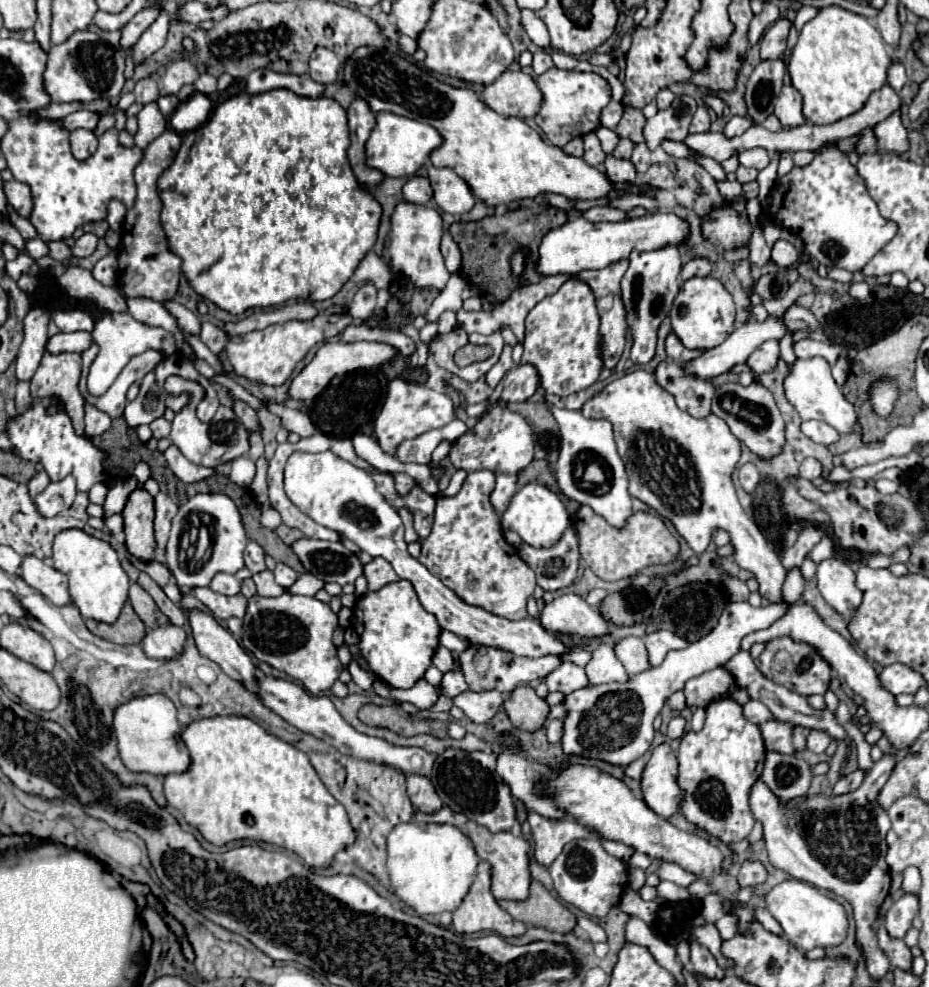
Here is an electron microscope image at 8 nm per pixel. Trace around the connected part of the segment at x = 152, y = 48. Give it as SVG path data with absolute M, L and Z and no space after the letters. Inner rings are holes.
M163 9L161 15L147 27L147 31L141 35L141 39L133 47L135 65L141 63L143 59L147 59L149 55L153 55L157 49L161 49L165 45L167 31L169 31L169 13L167 13L167 9Z

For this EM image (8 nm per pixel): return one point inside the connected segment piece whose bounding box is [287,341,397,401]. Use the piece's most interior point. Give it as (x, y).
(332, 359)

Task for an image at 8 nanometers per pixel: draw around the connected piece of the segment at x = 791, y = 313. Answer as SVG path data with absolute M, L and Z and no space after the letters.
M793 303L783 315L781 315L781 321L785 323L785 327L789 329L789 331L799 331L799 329L817 329L817 319L815 319L815 315L809 311L809 309L805 309L805 307L801 307L801 305L797 305L797 303Z

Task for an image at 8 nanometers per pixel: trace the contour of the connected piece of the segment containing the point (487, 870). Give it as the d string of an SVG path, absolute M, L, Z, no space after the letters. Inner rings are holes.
M481 861L477 865L475 881L465 895L463 903L453 911L453 929L457 933L477 933L477 931L495 931L501 937L517 937L525 933L527 925L515 921L507 911L499 907L495 897L489 891L491 867Z

